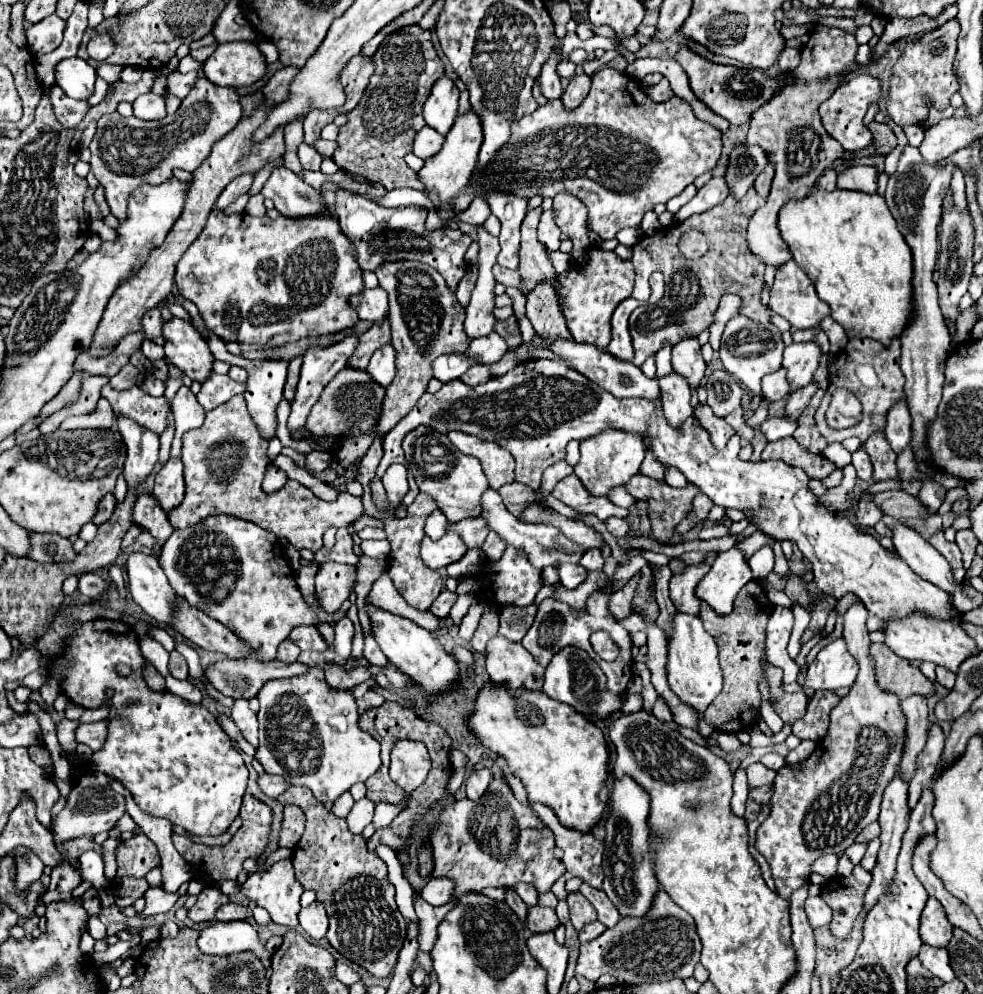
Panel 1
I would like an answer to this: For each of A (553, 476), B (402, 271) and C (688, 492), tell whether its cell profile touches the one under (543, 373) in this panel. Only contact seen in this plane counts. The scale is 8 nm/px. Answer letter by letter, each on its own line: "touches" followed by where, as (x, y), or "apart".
A: touches (546, 468)
B: touches (405, 415)
C: touches (694, 485)

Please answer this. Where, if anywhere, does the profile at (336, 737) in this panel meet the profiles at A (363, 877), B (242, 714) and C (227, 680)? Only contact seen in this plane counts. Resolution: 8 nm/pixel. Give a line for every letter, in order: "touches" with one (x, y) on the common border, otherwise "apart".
A: touches (309, 790)
B: touches (257, 730)
C: touches (282, 678)

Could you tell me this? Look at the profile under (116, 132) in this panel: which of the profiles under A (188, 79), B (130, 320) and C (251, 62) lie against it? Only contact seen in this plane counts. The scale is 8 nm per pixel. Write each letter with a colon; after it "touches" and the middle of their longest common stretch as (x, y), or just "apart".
A: touches (190, 88)
B: touches (214, 144)
C: touches (218, 85)

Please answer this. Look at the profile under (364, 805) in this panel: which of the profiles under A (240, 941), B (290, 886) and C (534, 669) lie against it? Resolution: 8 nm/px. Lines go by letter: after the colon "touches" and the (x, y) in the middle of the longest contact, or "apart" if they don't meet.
A: apart
B: apart
C: apart

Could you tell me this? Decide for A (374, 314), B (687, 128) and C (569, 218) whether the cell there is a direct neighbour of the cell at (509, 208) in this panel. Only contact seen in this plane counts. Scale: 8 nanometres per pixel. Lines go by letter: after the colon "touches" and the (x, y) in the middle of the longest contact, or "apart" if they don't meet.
A: apart
B: touches (505, 192)
C: apart

